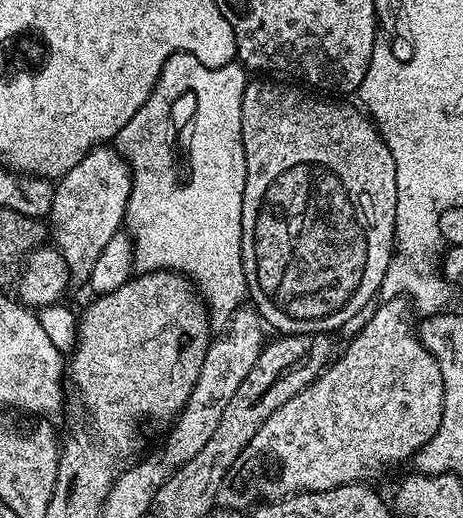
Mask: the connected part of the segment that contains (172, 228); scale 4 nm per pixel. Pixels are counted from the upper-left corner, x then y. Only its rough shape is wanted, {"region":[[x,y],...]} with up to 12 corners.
{"region":[[174,54],[199,94],[196,174],[155,190],[147,105],[113,139],[131,168],[136,271],[194,282],[212,323],[249,298],[239,64]]}

